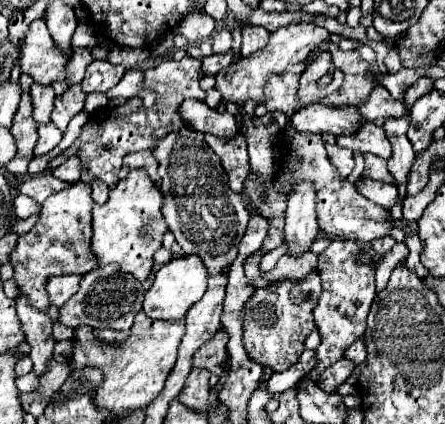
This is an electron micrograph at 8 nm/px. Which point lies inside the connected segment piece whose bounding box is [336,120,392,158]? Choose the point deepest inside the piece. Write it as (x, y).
(368, 138)

